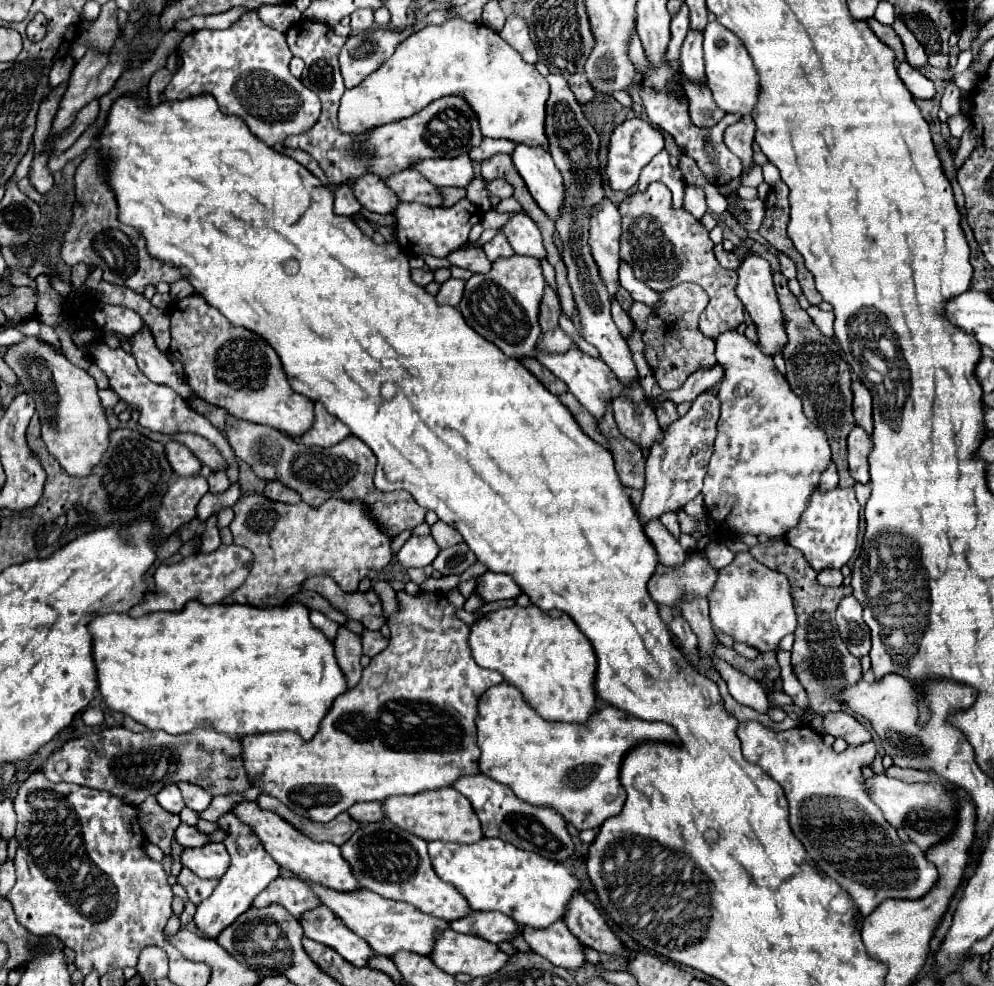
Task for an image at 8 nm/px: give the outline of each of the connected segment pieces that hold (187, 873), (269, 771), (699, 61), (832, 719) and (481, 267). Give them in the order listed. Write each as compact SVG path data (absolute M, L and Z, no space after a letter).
M189 868L181 870L181 874L177 876L177 882L187 890L189 900L193 904L203 902L215 890L215 886L217 886L217 880L203 880L203 878L195 876Z
M399 592L399 602L401 602L401 610L395 616L389 616L389 620L387 620L387 626L391 630L389 646L381 654L371 658L371 664L367 668L363 668L361 682L355 688L351 688L349 692L345 692L345 696L339 696L335 700L331 712L325 716L319 732L315 734L315 738L311 742L305 742L301 736L295 736L295 732L269 732L269 734L241 738L243 752L245 752L245 768L249 772L249 780L253 782L253 786L257 786L265 794L275 796L277 800L281 800L285 806L289 806L295 814L299 814L303 818L309 818L313 822L331 822L335 816L349 810L357 802L365 802L365 800L383 802L397 794L417 794L417 792L425 792L425 790L449 788L463 776L479 774L477 762L479 762L481 750L477 746L477 728L475 728L477 704L487 688L503 682L503 676L499 672L477 666L477 662L471 656L471 648L467 644L471 628L457 618L457 608L447 600L447 596L443 592L419 592L417 596Z
M689 28L685 42L681 46L681 66L683 74L689 80L703 82L705 80L705 66L703 66L703 32Z
M831 712L823 720L823 732L831 734L835 738L843 738L851 746L861 746L871 740L871 732L857 722L847 712Z
M483 248L457 250L457 252L451 252L451 256L447 256L447 260L449 260L453 266L471 270L473 274L485 274L485 272L489 272L489 268L491 268L491 262L487 260Z

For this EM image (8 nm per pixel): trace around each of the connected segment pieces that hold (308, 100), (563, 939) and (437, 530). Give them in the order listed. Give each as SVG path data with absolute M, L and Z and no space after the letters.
M247 12L227 30L197 30L177 48L179 72L165 88L167 100L211 94L219 110L243 118L249 130L267 146L281 144L291 134L307 132L319 118L321 102L289 72L293 58L285 34L267 28L255 12Z
M563 920L559 924L551 924L551 928L545 928L543 932L525 928L523 938L535 954L547 958L555 966L561 966L565 970L577 970L585 964L583 944L569 932Z
M437 522L435 526L431 526L431 536L439 544L439 548L449 548L449 546L455 546L455 544L463 542L459 532L455 528L443 524L443 522Z

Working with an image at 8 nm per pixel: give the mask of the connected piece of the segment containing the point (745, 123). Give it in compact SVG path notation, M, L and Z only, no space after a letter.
M743 116L739 122L735 122L733 126L727 128L723 140L727 144L727 148L739 156L743 160L743 166L749 168L751 166L751 146L753 146L753 136L755 136L755 124L751 120L751 116Z

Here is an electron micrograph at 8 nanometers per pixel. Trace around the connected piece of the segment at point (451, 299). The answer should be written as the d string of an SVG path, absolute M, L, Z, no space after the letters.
M449 278L445 284L441 284L439 294L435 296L439 304L449 304L449 306L457 306L461 296L463 296L463 288L465 288L465 280L457 280L457 278Z

